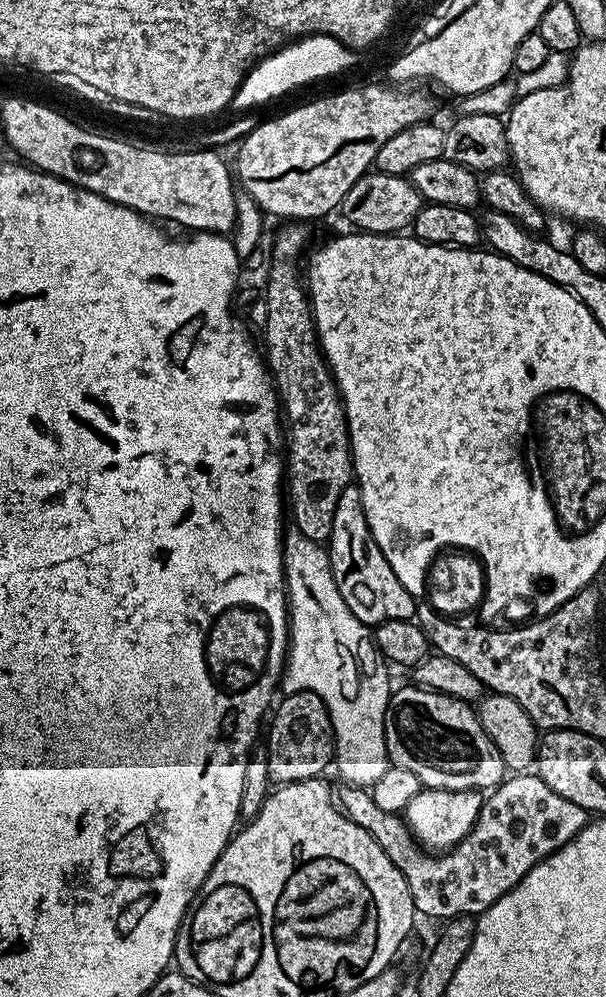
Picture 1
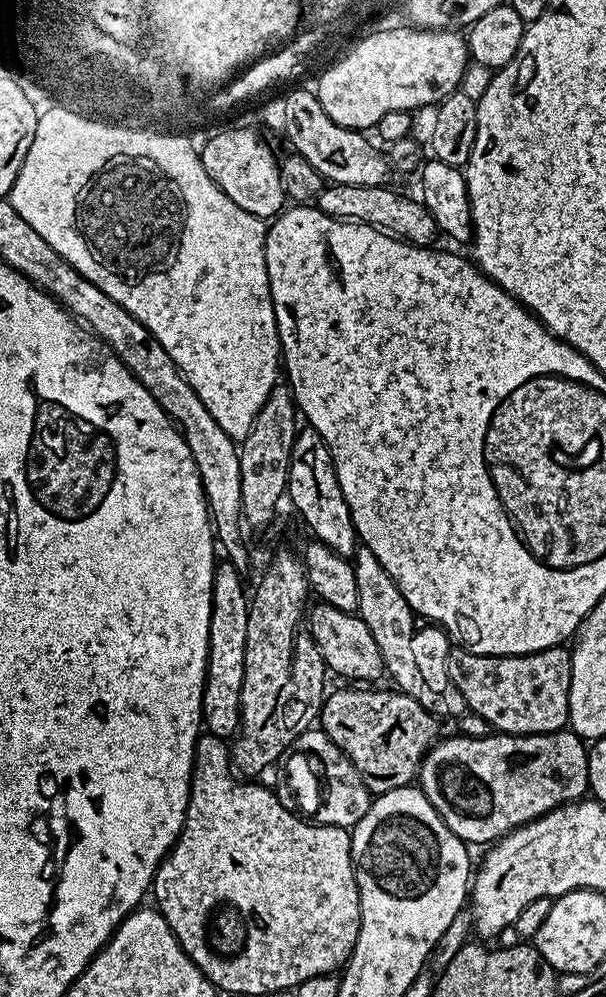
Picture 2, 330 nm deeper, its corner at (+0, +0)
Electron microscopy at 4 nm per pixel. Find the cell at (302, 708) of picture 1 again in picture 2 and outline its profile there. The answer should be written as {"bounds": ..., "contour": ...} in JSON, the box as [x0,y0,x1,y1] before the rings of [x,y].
{"bounds":[318,686,438,792],"contour":[[[368,686],[344,687],[348,688],[327,693],[318,717],[319,727],[347,754],[369,792],[409,787],[417,779],[424,755],[438,739],[437,717],[399,690],[371,692]]]}

